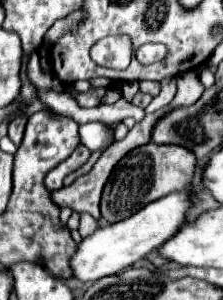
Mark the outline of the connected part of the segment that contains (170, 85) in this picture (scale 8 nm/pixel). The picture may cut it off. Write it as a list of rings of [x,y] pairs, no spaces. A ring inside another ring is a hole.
[[[166,78],[161,82],[161,90],[158,96],[154,97],[151,103],[145,108],[146,114],[153,113],[163,106],[169,104],[176,92],[177,92],[177,81],[176,78]]]

